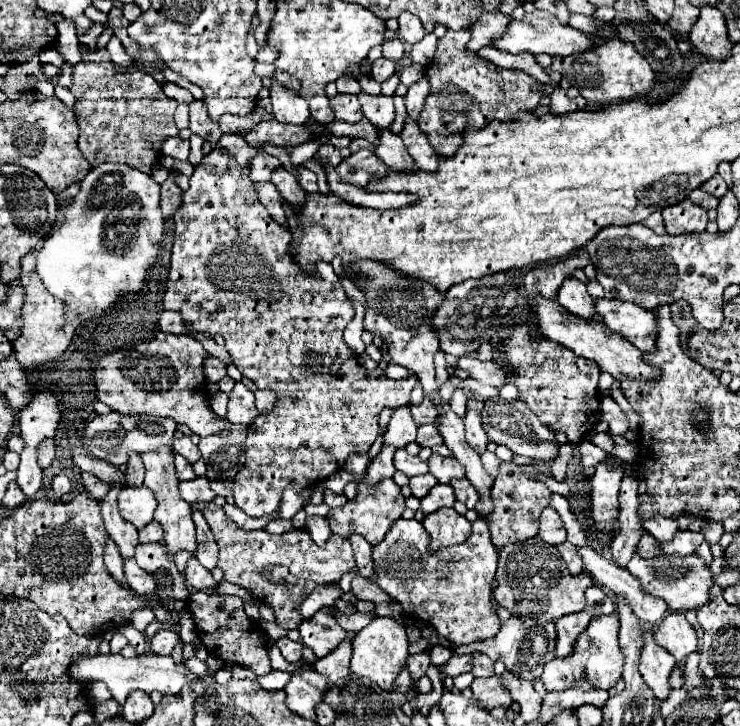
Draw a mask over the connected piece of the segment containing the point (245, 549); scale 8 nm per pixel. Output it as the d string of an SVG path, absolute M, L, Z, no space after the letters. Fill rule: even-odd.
M209 502L203 510L203 516L207 520L207 524L211 526L211 532L213 532L213 538L215 542L219 544L219 568L223 570L225 574L225 580L227 582L233 582L237 586L243 586L243 588L249 588L253 592L253 596L259 600L259 602L265 602L269 604L273 610L275 610L275 620L281 628L287 628L287 630L293 630L299 626L301 618L299 614L295 612L295 608L305 600L305 596L319 584L335 584L341 580L343 574L347 574L351 568L355 568L355 558L353 558L353 550L351 550L351 544L347 538L343 536L335 536L331 534L331 538L323 544L323 546L317 546L313 542L313 538L309 536L307 530L289 530L285 534L269 534L267 530L253 530L253 532L247 532L247 530L241 530L225 512L223 508L219 508L215 502ZM275 564L283 564L289 568L289 574L297 576L297 582L295 584L287 584L287 582L271 582L263 572L265 568L271 568Z

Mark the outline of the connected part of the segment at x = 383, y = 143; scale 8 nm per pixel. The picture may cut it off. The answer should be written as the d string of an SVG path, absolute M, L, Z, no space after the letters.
M391 128L387 130L379 130L379 142L377 142L377 150L375 154L379 154L379 158L391 168L391 170L415 170L415 162L409 158L407 148L403 146L403 140L391 132Z

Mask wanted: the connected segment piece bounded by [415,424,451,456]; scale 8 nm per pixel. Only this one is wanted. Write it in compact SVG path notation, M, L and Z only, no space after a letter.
M423 424L419 430L417 430L417 438L415 442L419 446L427 446L433 450L433 454L441 454L441 456L451 456L451 450L445 446L439 430L433 426L433 424Z

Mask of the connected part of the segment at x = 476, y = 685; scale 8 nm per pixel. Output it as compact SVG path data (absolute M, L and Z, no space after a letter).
M499 676L477 678L471 684L471 692L473 692L473 698L479 702L479 706L483 710L491 710L495 706L509 706L509 704L513 704L509 692L501 688Z

